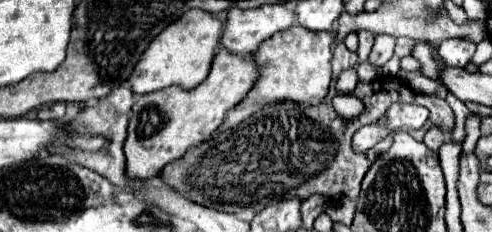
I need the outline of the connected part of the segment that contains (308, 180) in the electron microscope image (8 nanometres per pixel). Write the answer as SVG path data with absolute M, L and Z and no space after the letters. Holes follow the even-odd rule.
M344 42L334 46L334 78L330 94L318 106L298 106L292 102L270 104L252 114L246 122L220 132L216 138L190 148L184 158L166 164L158 178L172 190L184 192L184 196L200 206L236 214L242 208L250 208L256 214L282 200L298 198L308 200L320 194L328 202L342 198L356 200L360 194L360 182L378 154L392 146L392 136L376 144L366 154L352 150L350 122L336 116L332 98L338 94L336 80L342 70L354 68L358 54L350 52ZM332 198L332 200L330 200Z

